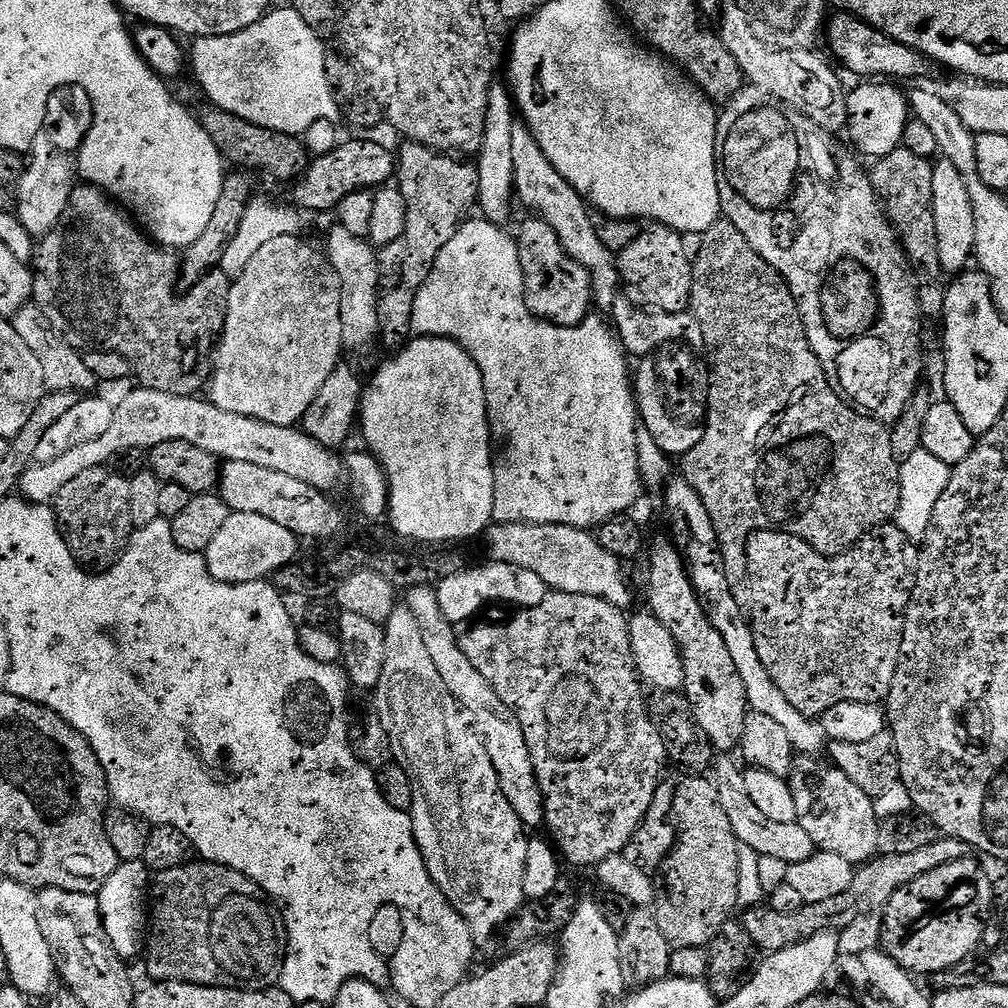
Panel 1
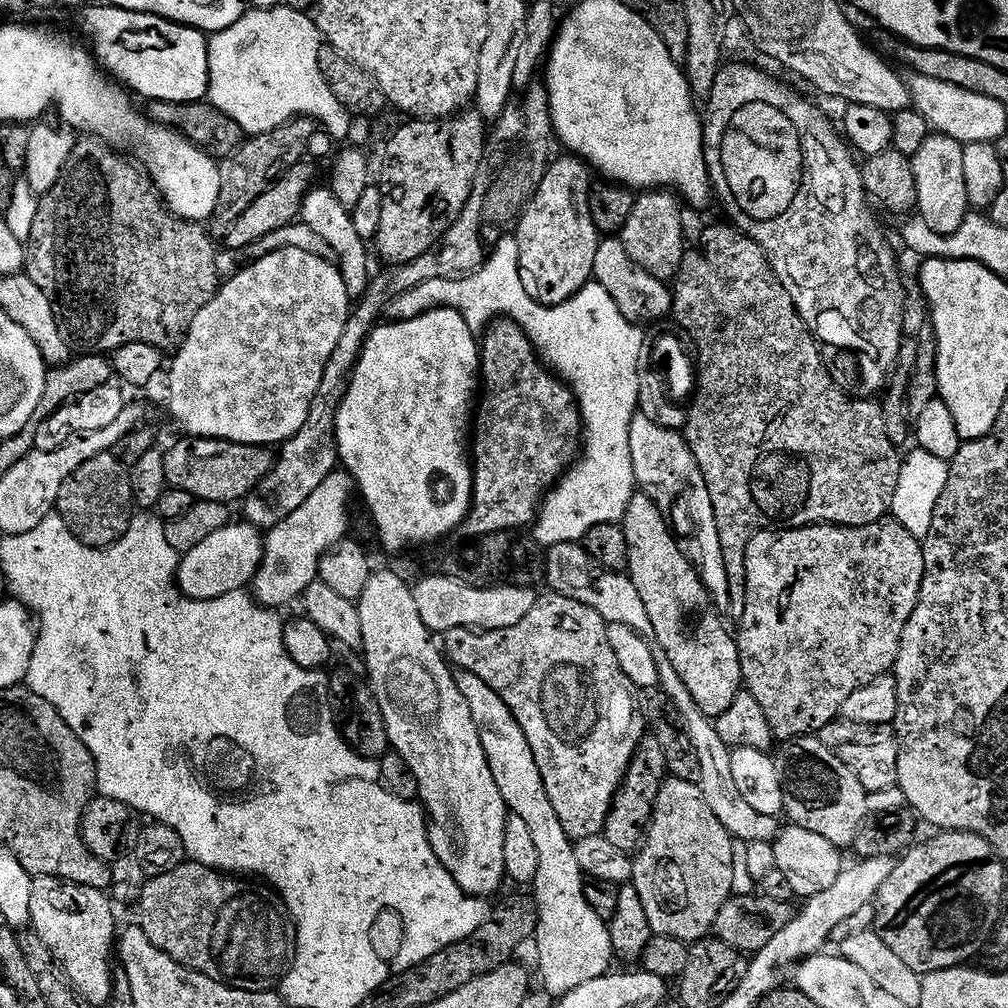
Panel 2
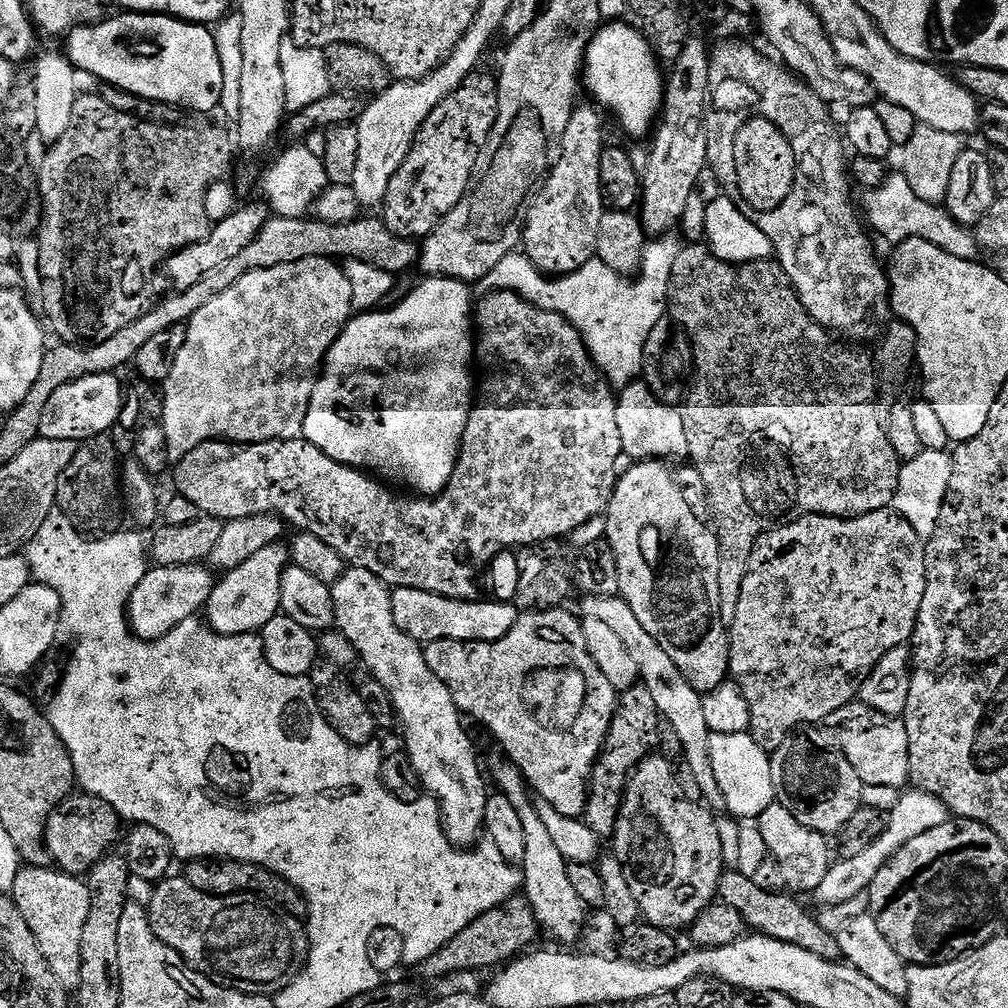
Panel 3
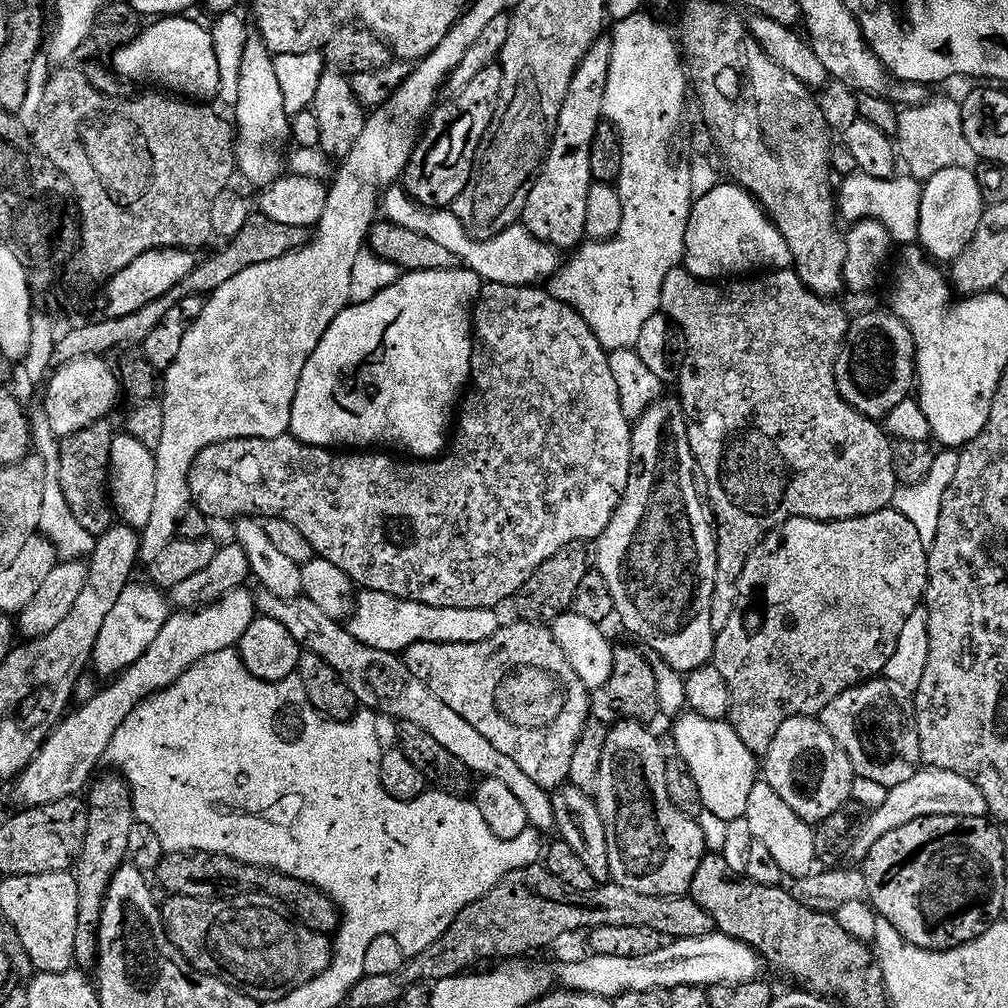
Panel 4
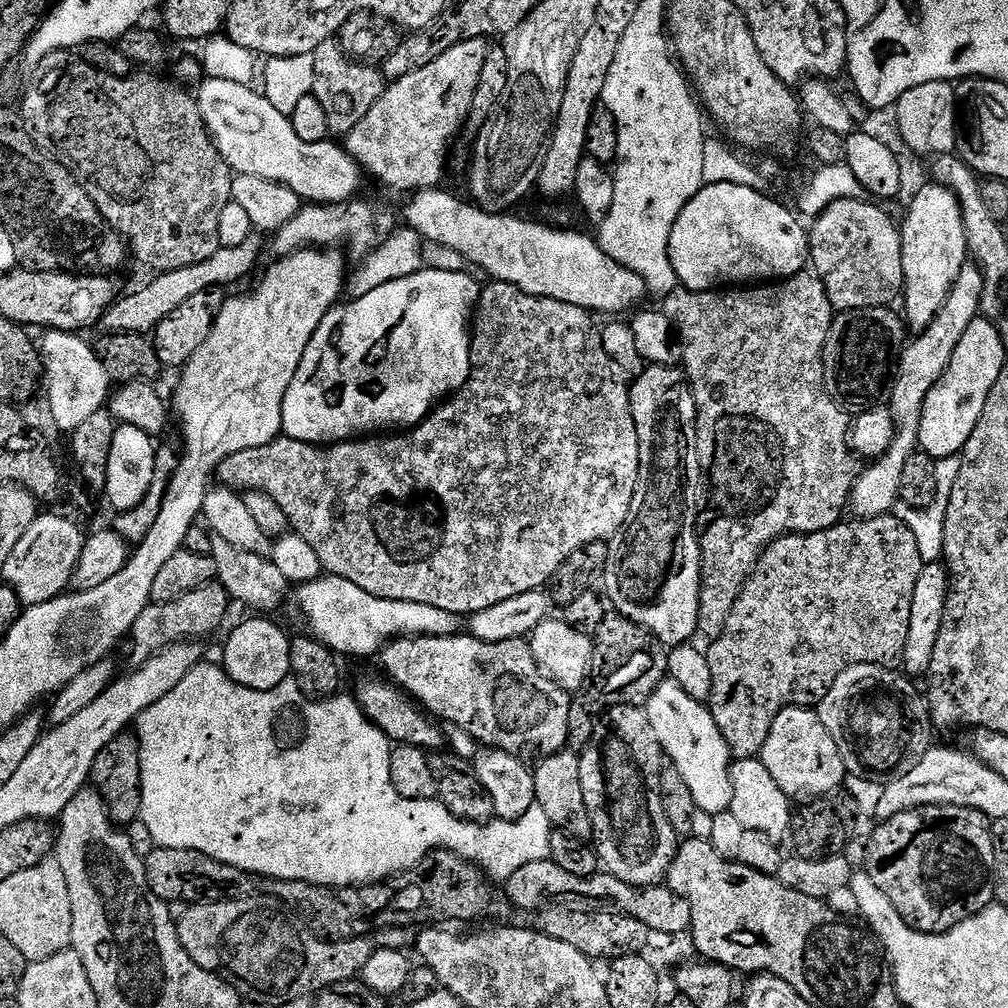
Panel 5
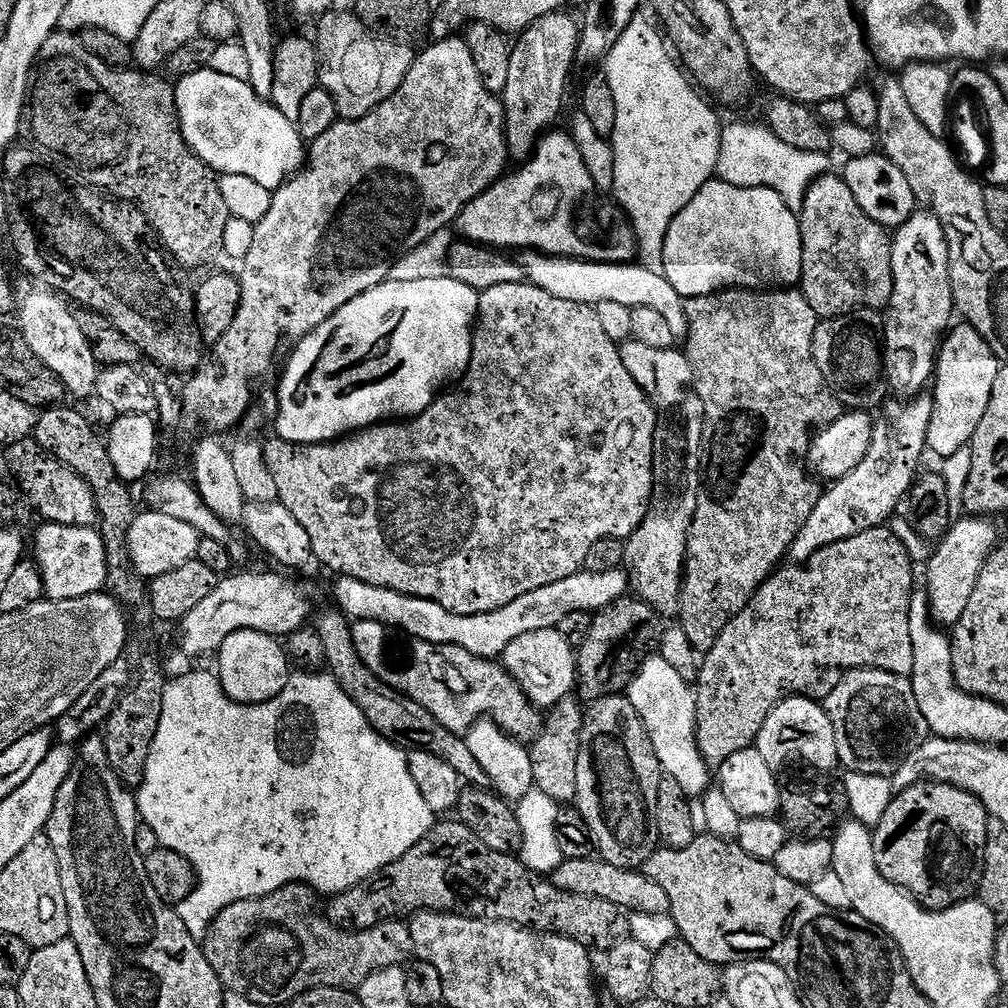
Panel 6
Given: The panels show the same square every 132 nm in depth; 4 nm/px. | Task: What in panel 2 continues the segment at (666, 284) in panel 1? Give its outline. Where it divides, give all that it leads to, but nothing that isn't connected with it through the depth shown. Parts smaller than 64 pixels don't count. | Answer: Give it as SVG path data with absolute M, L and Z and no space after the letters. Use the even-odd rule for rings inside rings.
M648 190L637 195L636 205L626 226L619 232L619 239L624 241L626 252L642 270L654 278L665 282L675 281L684 261L684 212L680 209L682 200L679 195L668 190Z

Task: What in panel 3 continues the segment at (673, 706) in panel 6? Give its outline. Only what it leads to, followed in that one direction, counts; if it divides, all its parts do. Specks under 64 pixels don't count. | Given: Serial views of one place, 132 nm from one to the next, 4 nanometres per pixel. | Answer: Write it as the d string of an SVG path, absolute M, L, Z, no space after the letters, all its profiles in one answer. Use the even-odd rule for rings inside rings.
M748 732L742 734L718 734L708 737L708 760L712 764L712 773L722 790L724 808L737 821L756 822L771 804L777 803L772 757Z

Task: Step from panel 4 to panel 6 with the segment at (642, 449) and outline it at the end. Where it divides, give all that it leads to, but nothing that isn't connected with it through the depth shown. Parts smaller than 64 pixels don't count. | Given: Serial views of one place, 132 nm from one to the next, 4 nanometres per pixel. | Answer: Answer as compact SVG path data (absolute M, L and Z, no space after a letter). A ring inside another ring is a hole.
M631 339L619 345L620 357L630 370L634 382L642 386L648 400L656 407L654 430L654 458L652 459L652 498L648 513L633 536L624 545L623 567L628 573L628 583L635 599L646 602L661 617L675 617L680 611L680 591L684 585L684 559L688 556L688 531L698 506L700 489L700 447L704 433L704 404L692 382L692 367L687 355L679 347L654 350L643 342Z

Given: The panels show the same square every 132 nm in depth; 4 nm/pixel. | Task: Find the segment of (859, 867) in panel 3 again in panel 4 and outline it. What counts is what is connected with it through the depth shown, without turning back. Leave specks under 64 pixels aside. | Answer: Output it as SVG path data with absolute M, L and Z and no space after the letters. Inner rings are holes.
M927 766L921 767L914 778L902 782L902 786L894 786L888 790L886 802L882 806L871 809L872 816L860 825L860 833L854 841L854 848L860 854L867 854L890 830L898 830L898 826L906 826L906 822L914 822L923 816L965 816L978 818L988 816L986 798L982 798L982 790L970 782L970 778L962 778L962 774L954 774L950 770L938 770Z

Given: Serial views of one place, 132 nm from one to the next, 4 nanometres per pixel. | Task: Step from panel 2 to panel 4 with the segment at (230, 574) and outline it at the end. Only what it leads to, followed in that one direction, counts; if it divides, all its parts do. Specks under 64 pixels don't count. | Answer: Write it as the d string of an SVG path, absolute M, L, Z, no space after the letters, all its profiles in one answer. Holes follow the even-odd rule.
M133 582L126 586L126 590L122 590L122 598L118 598L114 610L110 610L106 623L102 625L102 631L98 633L92 664L102 675L108 676L107 678L115 678L130 666L134 666L134 662L138 662L138 658L142 658L142 654L150 650L154 638L158 638L162 626L166 626L168 621L169 597L151 583L143 583Z

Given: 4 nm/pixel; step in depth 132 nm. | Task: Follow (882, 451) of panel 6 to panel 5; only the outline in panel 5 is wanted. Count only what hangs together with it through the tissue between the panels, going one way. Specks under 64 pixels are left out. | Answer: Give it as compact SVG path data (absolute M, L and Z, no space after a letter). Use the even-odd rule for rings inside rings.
M975 262L964 264L958 274L958 278L954 282L954 286L950 290L950 294L946 298L946 302L942 306L942 310L938 310L934 322L930 322L930 326L923 328L919 335L917 335L920 337L913 344L911 341L904 351L901 352L900 363L896 365L896 374L892 381L890 399L886 404L892 412L892 426L894 429L892 445L890 450L886 450L884 456L873 459L869 463L872 465L865 472L863 469L857 475L856 485L852 487L852 498L850 501L850 512L852 512L851 515L853 517L869 520L875 516L889 515L895 509L900 494L899 484L902 478L902 470L906 466L907 459L918 451L922 406L926 402L926 394L930 394L930 390L934 390L934 386L942 378L946 366L950 366L950 358L954 358L954 350L958 347L958 341L961 340L962 334L966 334L970 322L974 322L981 315L980 303L982 302L983 285L984 275L980 272L980 265Z

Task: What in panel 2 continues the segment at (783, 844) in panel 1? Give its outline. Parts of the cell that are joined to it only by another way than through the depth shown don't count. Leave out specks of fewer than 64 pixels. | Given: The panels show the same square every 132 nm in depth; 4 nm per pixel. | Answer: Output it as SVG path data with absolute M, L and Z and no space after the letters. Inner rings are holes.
M663 654L657 655L656 665L660 667L659 691L672 701L677 713L680 711L684 715L684 728L688 731L686 740L692 745L692 750L700 763L699 786L706 802L710 802L710 810L714 810L718 822L722 822L722 826L726 826L733 841L744 840L745 845L754 842L773 843L782 831L782 824L779 824L781 821L770 814L758 814L758 810L754 810L754 806L750 806L750 802L746 802L746 798L742 798L742 793L734 782L733 749L726 742L722 742L715 723L698 710L694 698L690 698L690 690L686 690L686 682L682 682L678 670L674 670L674 666L670 666L670 662Z

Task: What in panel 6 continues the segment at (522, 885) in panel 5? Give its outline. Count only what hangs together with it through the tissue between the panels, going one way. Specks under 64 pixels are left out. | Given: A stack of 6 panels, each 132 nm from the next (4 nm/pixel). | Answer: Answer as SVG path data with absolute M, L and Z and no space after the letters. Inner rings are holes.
M587 856L586 858L574 858L564 860L550 874L551 882L558 886L558 890L570 894L586 894L590 898L606 898L606 902L614 902L614 906L624 909L631 914L669 914L670 898L666 898L666 890L658 886L642 870L623 868L608 864L605 860Z

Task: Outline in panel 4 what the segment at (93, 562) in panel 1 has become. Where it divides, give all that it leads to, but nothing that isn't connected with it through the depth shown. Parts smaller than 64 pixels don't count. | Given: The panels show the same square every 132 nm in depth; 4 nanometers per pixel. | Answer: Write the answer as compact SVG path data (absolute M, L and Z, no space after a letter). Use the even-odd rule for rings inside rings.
M105 418L86 426L86 430L78 430L78 434L70 434L60 441L60 485L62 494L66 494L66 502L70 502L70 514L78 518L78 523L84 527L91 536L100 537L114 527L114 513L108 490L108 467L110 466L110 446L114 429L111 419Z

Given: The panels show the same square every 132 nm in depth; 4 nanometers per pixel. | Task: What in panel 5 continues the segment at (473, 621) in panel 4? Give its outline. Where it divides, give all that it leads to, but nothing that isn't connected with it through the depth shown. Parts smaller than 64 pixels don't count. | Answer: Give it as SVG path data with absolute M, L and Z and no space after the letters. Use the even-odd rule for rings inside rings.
M321 574L317 580L299 585L294 592L296 608L308 623L307 631L321 644L344 656L372 656L401 636L454 636L461 631L461 617L418 602L374 598L366 590L338 578Z

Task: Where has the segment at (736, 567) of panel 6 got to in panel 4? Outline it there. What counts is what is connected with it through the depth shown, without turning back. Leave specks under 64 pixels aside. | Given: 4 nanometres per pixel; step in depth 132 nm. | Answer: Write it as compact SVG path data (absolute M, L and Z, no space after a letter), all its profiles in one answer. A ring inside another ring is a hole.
M681 266L666 274L666 282L662 282L662 298L660 306L665 316L673 321L682 333L682 340L688 343L688 353L684 356L684 369L680 372L680 393L678 399L684 407L688 423L690 450L696 459L699 475L708 479L706 500L714 517L716 533L716 589L712 603L712 625L718 633L726 630L726 622L730 622L730 614L734 614L738 599L738 589L742 581L740 575L748 561L748 555L760 545L761 540L777 528L793 518L810 518L811 520L853 520L866 514L881 512L889 507L892 495L898 487L892 463L893 441L887 431L877 421L863 416L844 398L842 389L836 385L836 359L844 339L848 333L850 316L831 299L817 296L800 280L794 270L772 270L743 282L709 282L697 280Z

